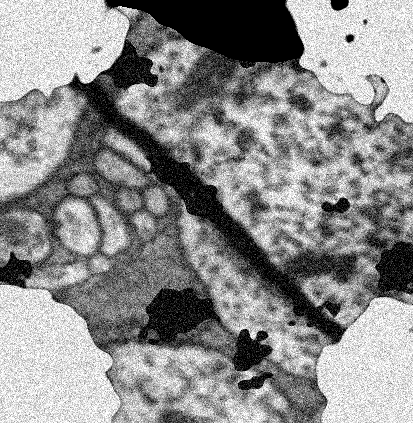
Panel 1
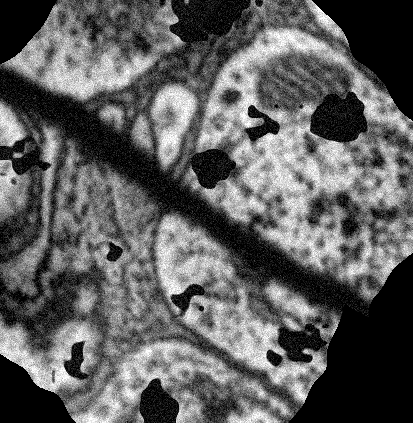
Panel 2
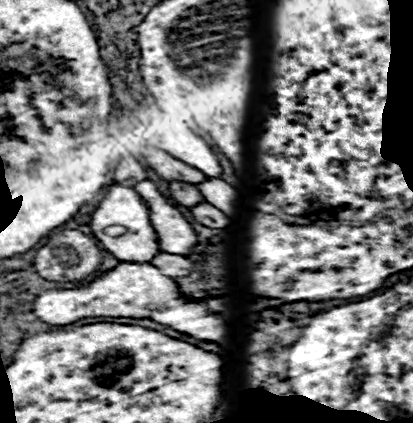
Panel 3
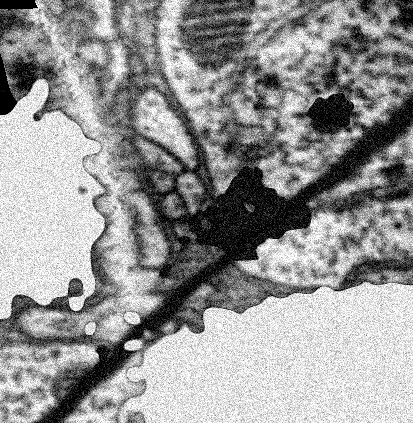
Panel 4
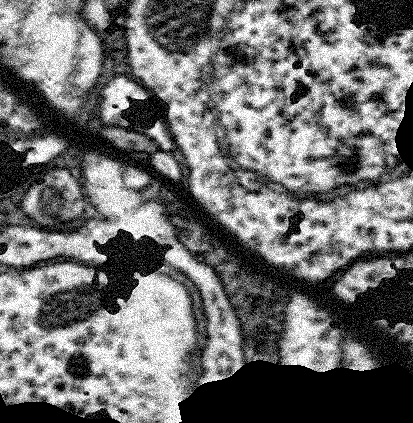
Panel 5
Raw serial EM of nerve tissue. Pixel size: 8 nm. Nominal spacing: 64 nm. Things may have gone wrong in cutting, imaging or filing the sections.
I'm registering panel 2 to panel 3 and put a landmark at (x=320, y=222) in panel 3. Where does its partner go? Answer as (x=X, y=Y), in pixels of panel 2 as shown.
(x=253, y=274)

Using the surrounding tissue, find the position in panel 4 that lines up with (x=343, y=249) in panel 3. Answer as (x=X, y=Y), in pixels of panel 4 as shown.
(x=327, y=241)

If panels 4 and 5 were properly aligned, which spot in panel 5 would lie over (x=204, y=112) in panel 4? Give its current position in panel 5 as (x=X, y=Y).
(x=169, y=91)

